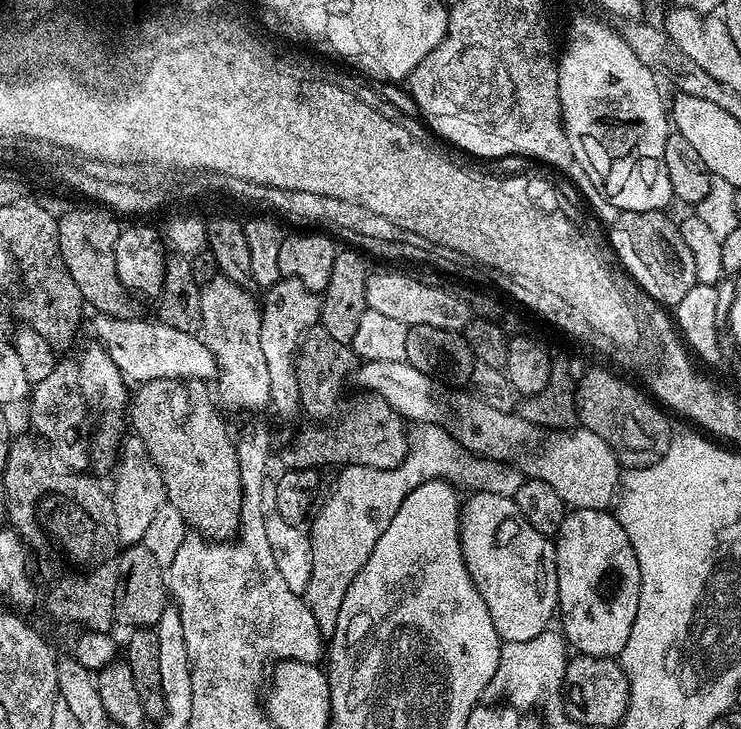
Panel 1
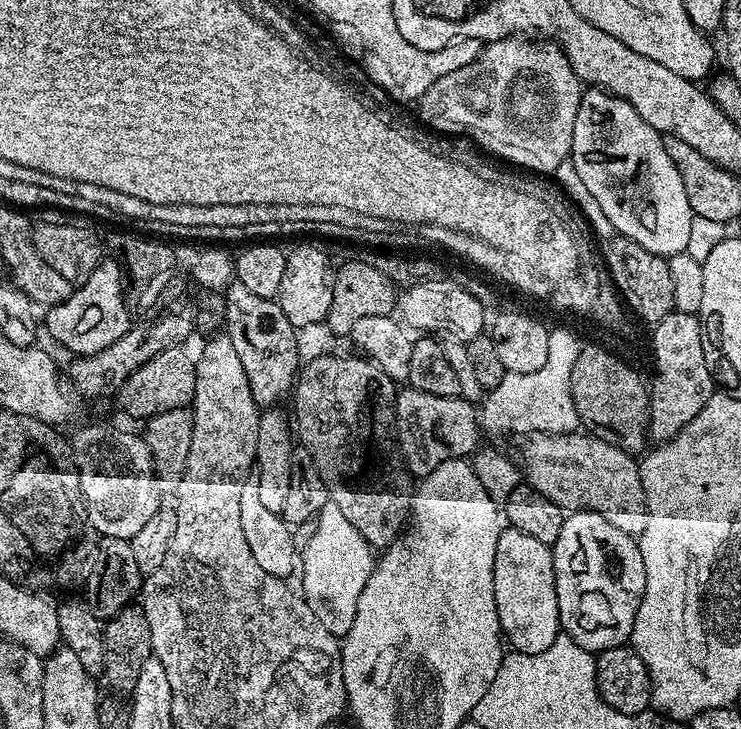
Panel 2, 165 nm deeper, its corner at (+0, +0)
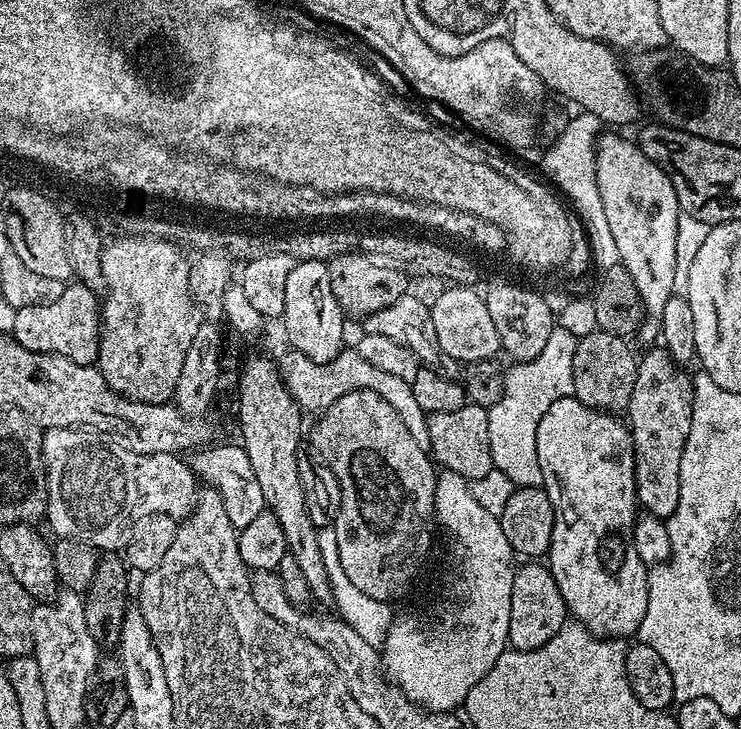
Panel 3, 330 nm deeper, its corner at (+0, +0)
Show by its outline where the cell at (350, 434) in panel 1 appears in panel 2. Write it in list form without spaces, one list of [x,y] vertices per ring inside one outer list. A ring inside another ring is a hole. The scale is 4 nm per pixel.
[[[404,386],[397,391],[396,407],[394,409],[394,440],[400,447],[399,459],[408,469],[413,478],[429,476],[442,462],[447,460],[462,460],[471,457],[481,447],[480,432],[482,424],[478,419],[478,412],[474,409],[473,401],[457,398],[455,396],[439,396],[430,394],[426,390],[418,390],[411,386]]]

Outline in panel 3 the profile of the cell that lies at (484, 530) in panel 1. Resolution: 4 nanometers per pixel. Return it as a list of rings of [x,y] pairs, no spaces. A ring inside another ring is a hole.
[[[540,562],[521,563],[514,574],[514,594],[510,594],[509,645],[518,652],[541,648],[546,642],[550,642],[550,638],[554,638],[554,634],[558,634],[569,616],[552,571]]]

